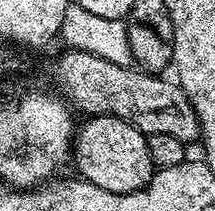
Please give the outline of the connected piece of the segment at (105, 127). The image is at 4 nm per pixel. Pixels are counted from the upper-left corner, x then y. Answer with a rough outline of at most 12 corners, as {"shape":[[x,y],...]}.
{"shape":[[91,115],[72,163],[108,193],[150,184],[147,136],[128,121]]}

